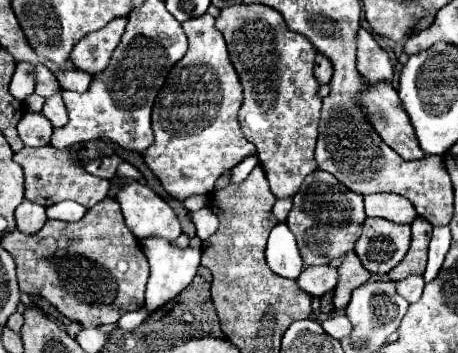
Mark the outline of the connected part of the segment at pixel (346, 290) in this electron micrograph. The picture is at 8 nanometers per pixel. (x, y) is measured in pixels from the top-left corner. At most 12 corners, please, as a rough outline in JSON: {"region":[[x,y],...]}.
{"region":[[356,253],[338,265],[334,307],[346,307],[352,291],[370,279]]}

